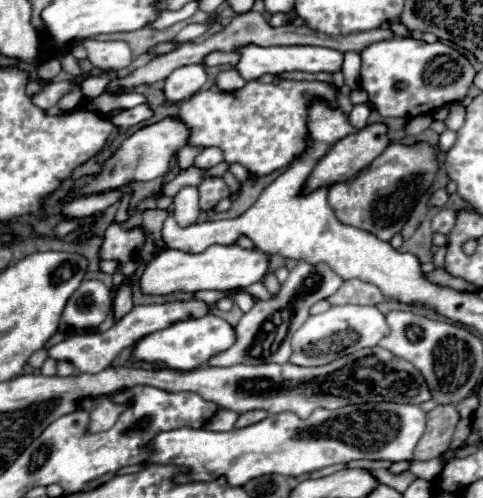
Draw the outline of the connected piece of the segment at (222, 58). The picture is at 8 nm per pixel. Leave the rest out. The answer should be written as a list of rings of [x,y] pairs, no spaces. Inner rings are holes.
[[[211,52],[205,56],[205,66],[219,66],[219,64],[235,64],[237,62],[237,54],[233,52]]]

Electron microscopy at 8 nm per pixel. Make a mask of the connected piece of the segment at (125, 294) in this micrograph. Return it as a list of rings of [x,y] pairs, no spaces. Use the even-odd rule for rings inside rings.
[[[123,286],[123,288],[119,288],[117,298],[115,298],[115,302],[113,302],[113,314],[115,314],[115,320],[121,320],[131,308],[133,308],[131,290],[129,290],[127,286]]]

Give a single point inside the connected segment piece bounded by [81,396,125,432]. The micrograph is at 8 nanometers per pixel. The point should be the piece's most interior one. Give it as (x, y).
(104, 413)

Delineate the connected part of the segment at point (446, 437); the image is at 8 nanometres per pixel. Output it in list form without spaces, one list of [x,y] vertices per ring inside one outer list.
[[[453,404],[437,406],[431,412],[427,412],[427,430],[417,444],[413,458],[433,460],[441,456],[451,446],[457,422],[459,422],[459,412],[455,410]]]

